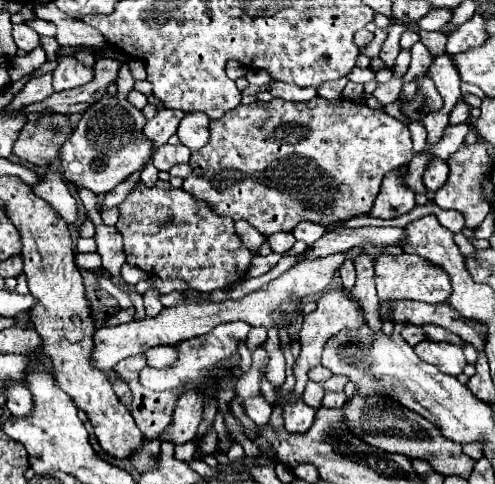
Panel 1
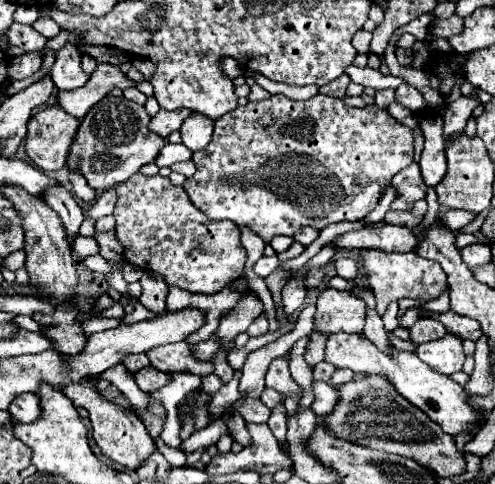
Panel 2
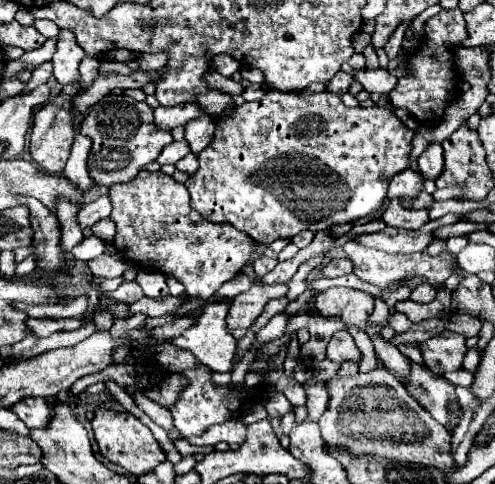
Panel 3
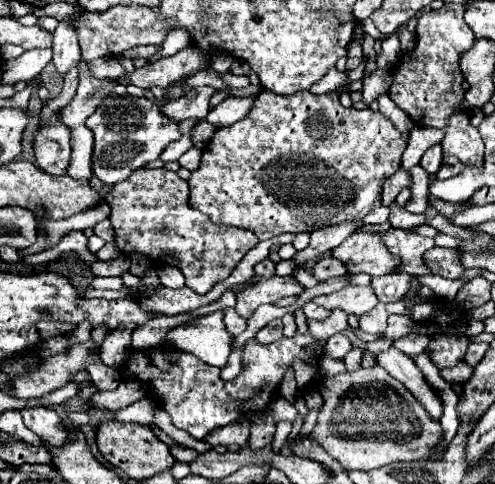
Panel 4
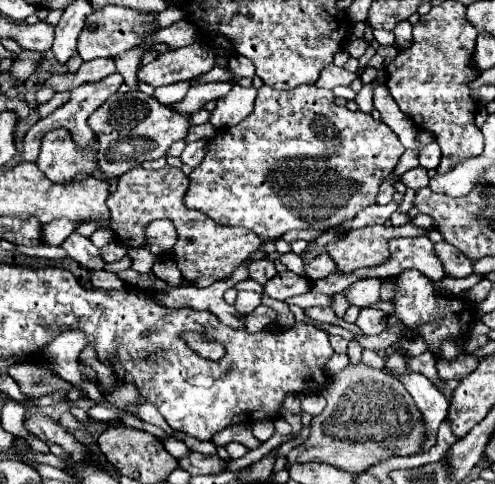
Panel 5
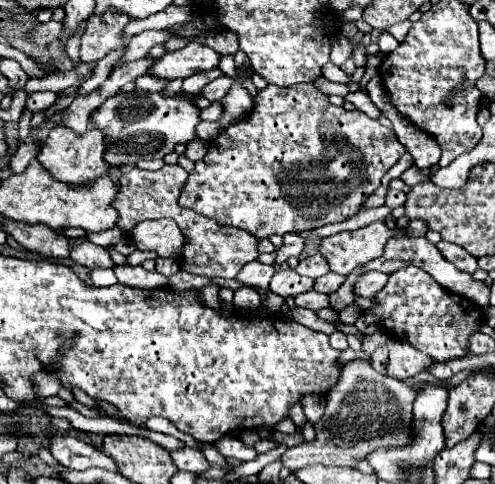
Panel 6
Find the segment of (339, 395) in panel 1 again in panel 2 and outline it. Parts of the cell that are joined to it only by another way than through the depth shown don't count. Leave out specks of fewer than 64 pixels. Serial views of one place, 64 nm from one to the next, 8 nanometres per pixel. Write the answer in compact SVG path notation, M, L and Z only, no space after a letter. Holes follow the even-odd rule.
M314 380L312 382L312 394L314 394L314 402L312 402L312 406L310 406L310 410L320 418L322 414L328 414L336 404L336 400L338 400L338 394L336 394L336 390L330 386L330 384L326 384L326 382L320 382L320 380Z

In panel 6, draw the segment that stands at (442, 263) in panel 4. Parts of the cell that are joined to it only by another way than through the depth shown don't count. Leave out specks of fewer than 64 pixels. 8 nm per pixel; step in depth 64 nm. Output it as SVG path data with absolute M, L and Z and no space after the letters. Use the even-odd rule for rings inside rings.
M440 240L436 244L436 248L442 252L444 258L448 258L456 268L460 268L464 272L472 274L478 268L478 258L472 256L472 254L468 254L468 252L464 252L464 248L460 248L458 244L448 244L448 242Z

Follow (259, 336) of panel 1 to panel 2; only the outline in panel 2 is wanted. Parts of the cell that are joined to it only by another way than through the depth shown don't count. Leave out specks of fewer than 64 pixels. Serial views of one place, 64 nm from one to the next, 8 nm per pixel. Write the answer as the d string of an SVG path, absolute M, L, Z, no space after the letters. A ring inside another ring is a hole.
M262 312L247 330L249 337L258 337L268 332L269 323L265 312Z

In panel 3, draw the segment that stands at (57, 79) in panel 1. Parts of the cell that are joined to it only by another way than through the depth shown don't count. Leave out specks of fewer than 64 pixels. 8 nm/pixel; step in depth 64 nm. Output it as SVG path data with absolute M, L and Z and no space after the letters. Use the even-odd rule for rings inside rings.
M60 30L58 44L56 44L56 54L52 58L56 80L60 84L80 82L78 64L84 56L86 56L84 50L76 44L76 36L72 36L72 32L68 32L68 30Z

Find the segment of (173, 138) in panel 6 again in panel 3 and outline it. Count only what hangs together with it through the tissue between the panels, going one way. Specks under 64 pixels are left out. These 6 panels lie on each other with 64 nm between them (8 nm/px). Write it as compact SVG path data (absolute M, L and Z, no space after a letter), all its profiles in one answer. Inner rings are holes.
M102 100L94 104L82 122L82 134L92 140L92 150L88 156L88 170L96 184L114 186L118 182L128 182L136 176L148 162L154 162L162 148L168 146L172 130L158 130L154 124L154 108L146 102L108 102Z

